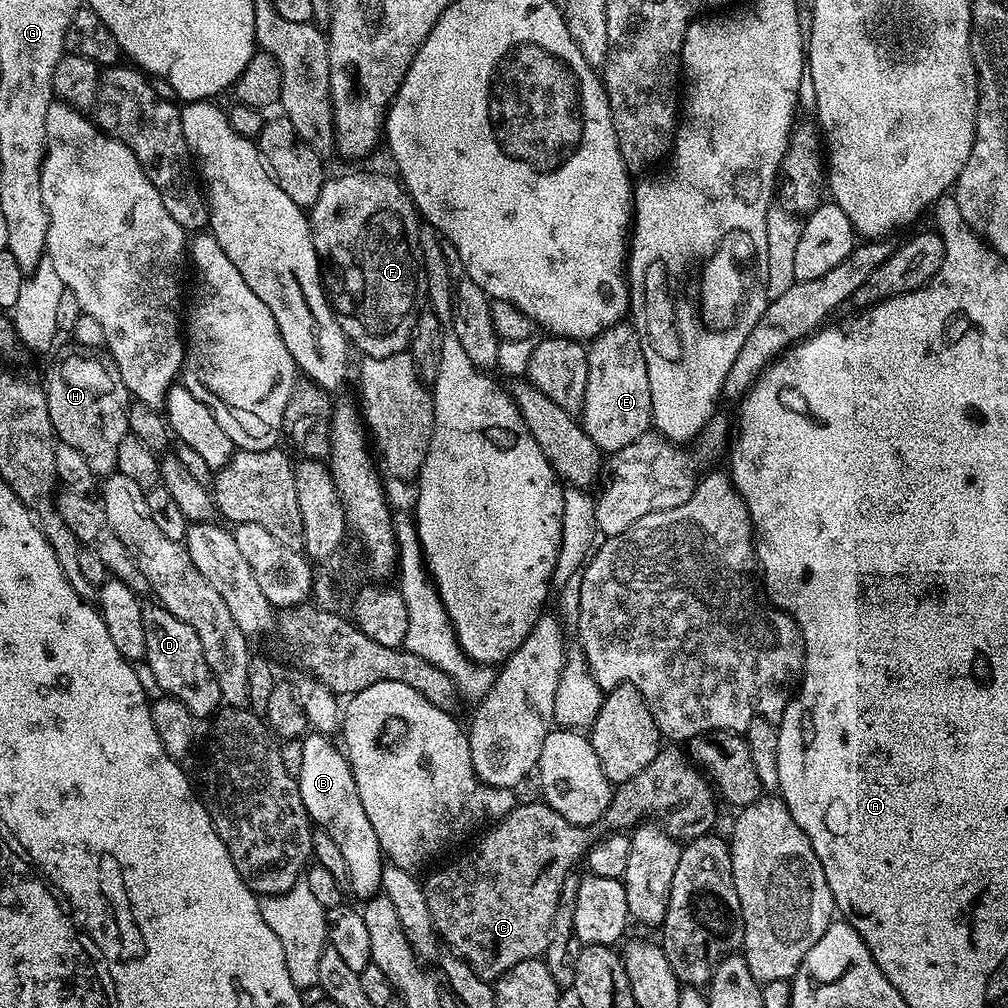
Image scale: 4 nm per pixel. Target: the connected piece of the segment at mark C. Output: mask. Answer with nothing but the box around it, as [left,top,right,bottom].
[423,803,598,982]

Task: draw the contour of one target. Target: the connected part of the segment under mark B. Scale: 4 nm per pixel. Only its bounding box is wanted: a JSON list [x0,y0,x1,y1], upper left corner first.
[297,732,385,900]

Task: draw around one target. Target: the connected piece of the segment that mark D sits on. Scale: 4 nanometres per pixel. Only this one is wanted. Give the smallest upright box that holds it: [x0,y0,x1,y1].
[142,602,222,718]

